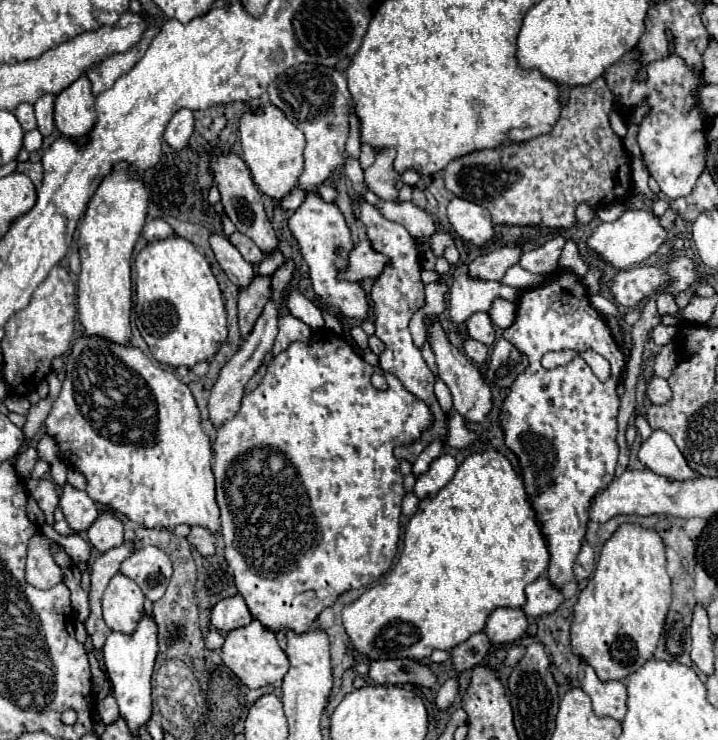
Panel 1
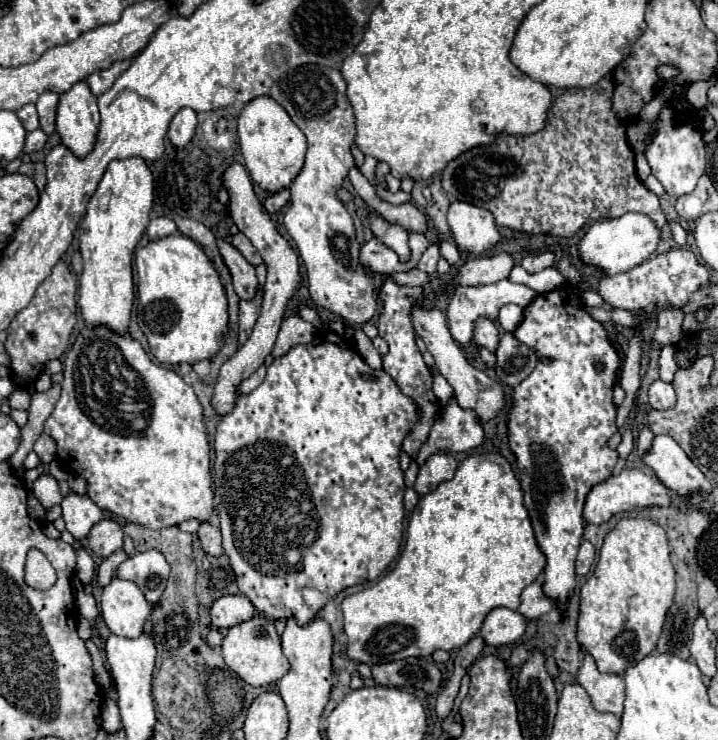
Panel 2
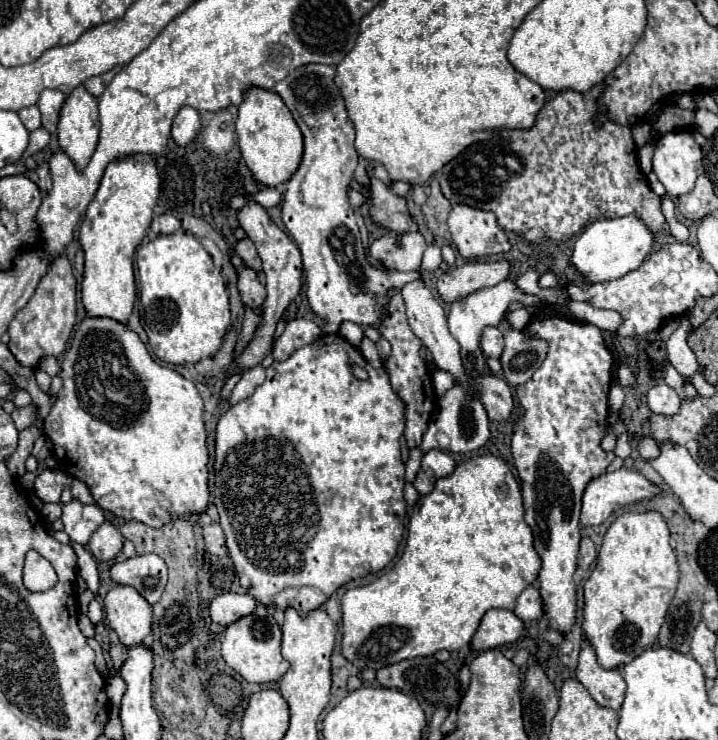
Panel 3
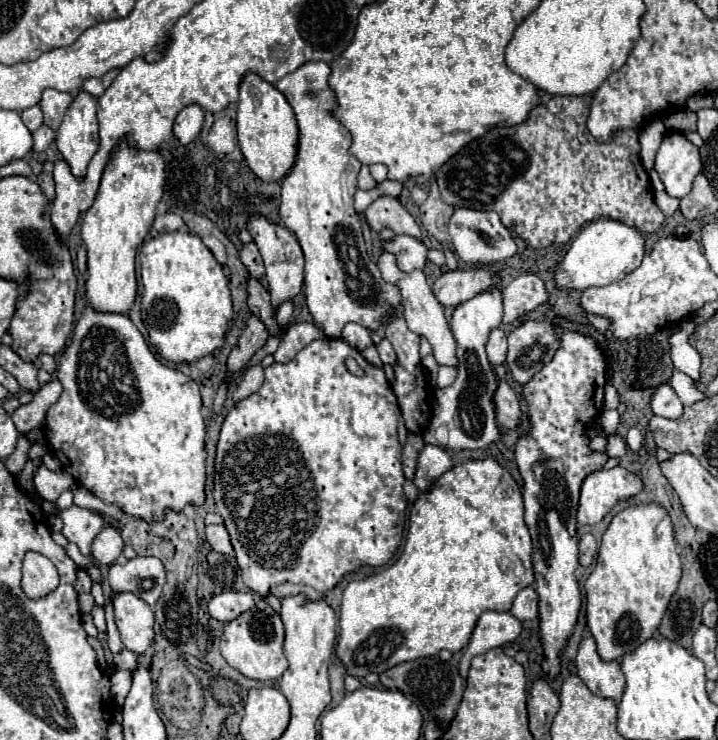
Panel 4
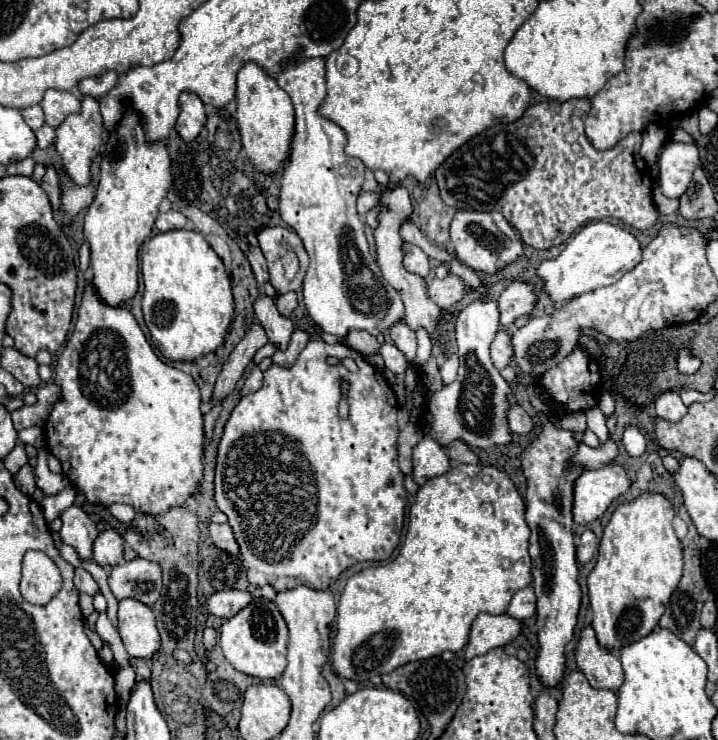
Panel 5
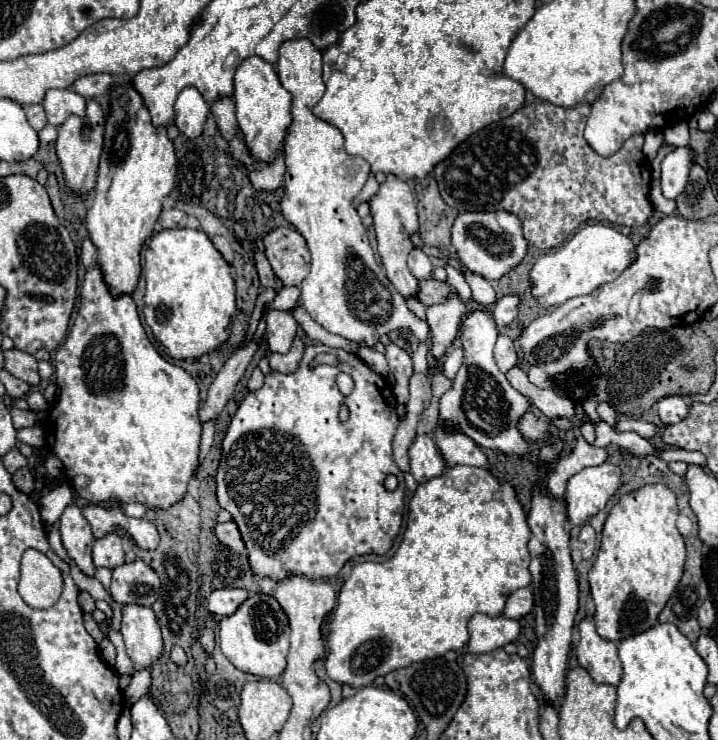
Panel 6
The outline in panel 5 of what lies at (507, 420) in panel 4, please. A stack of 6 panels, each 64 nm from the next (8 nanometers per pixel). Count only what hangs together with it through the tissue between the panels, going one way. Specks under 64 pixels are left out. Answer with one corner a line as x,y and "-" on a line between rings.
514,396
510,398
512,402
512,408
508,412
508,420
510,420
510,428
514,434
530,434
534,428
536,428
536,422
532,420
532,416
528,416
524,412
524,408
520,404
516,404

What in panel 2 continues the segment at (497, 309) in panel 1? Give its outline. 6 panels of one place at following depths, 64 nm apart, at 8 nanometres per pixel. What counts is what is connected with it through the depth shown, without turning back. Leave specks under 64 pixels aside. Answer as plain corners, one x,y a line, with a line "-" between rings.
508,304
506,308
502,308
502,312
498,314
498,322
506,332
514,332
516,326
522,322
524,318
524,310
516,304

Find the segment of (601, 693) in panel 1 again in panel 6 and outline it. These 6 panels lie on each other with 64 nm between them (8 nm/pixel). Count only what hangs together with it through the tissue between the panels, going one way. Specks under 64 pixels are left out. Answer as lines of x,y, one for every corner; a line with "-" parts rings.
586,616
578,624
578,630
580,642
576,646
576,656
580,666
586,668
598,684
616,686
622,676
622,664
618,658
616,644
612,640
604,640
598,636
592,616

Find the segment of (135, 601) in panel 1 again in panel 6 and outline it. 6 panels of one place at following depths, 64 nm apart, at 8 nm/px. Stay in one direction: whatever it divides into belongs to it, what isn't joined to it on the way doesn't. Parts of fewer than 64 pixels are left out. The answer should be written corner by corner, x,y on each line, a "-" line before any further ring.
124,606
120,632
126,642
126,652
138,664
138,670
150,668
162,656
162,634
152,608

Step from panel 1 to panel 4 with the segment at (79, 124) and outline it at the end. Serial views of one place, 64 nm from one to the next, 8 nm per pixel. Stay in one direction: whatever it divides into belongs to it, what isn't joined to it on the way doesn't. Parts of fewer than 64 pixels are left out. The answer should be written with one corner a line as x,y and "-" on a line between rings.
80,92
56,130
56,146
78,180
86,176
86,166
100,146
96,108
98,100

